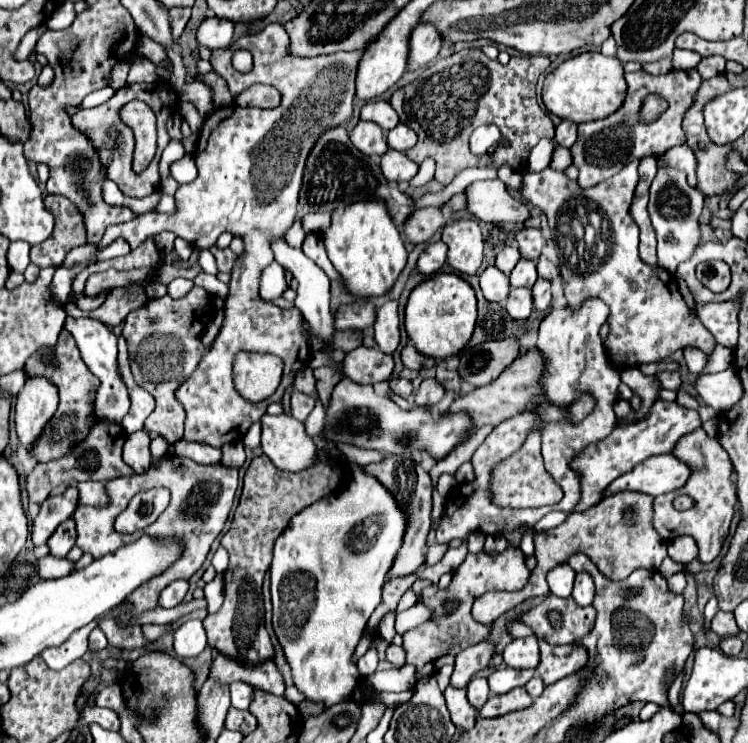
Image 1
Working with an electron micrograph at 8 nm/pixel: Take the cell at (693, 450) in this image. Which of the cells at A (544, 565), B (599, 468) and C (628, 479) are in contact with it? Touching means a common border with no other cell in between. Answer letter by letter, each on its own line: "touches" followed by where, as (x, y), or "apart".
A: touches (653, 523)
B: touches (682, 436)
C: touches (687, 477)

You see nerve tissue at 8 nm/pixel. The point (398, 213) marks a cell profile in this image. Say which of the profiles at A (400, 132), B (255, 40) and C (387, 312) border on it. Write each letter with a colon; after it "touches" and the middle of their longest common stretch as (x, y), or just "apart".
A: apart
B: touches (306, 164)
C: apart

